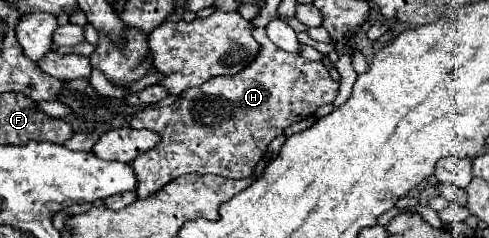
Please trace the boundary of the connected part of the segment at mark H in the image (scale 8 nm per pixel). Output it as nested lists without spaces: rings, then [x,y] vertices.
[[[254,29],[254,39],[262,43],[262,51],[258,59],[252,61],[246,69],[242,69],[238,75],[214,77],[202,87],[192,87],[190,91],[182,93],[182,97],[170,107],[144,109],[130,119],[132,127],[146,127],[162,135],[162,141],[158,147],[154,147],[154,151],[146,151],[132,163],[134,171],[138,173],[138,199],[152,197],[164,185],[186,173],[214,173],[234,179],[250,177],[256,165],[266,155],[266,147],[274,137],[278,137],[288,125],[310,117],[320,105],[332,103],[336,99],[338,83],[330,77],[330,71],[324,67],[324,63],[314,63],[296,53],[286,53],[278,49],[266,37],[266,29]]]

